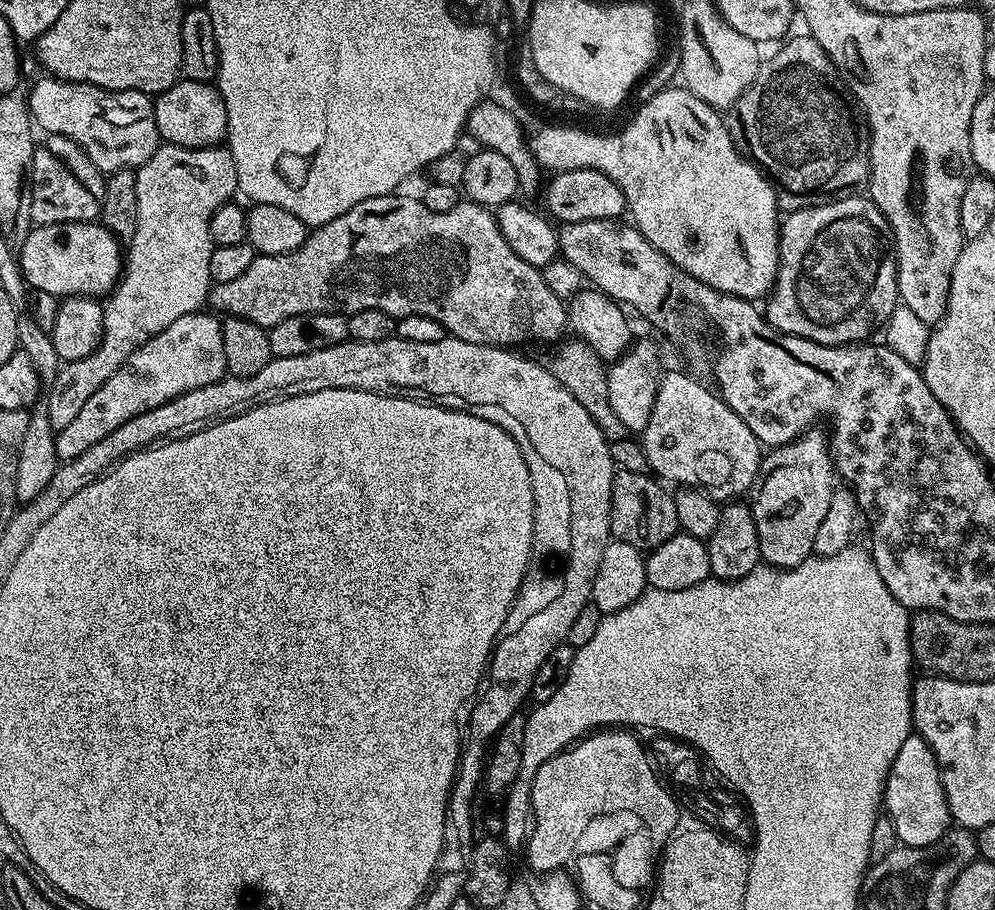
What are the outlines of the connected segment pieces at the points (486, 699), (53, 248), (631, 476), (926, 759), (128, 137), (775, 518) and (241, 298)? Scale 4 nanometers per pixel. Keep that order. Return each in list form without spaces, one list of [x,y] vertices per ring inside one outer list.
[[[578,570],[578,574],[568,572],[568,584],[566,584],[564,594],[558,596],[554,602],[550,602],[550,606],[538,608],[538,612],[536,612],[536,598],[534,598],[532,616],[526,618],[524,626],[514,634],[505,631],[492,649],[492,658],[486,673],[487,683],[483,685],[482,695],[471,705],[471,708],[473,707],[472,733],[469,736],[467,733],[466,743],[463,745],[460,757],[460,761],[464,763],[464,780],[460,780],[460,788],[452,785],[452,791],[456,793],[456,800],[448,798],[450,828],[456,833],[457,841],[473,839],[472,800],[477,799],[478,792],[473,790],[472,780],[482,780],[482,772],[476,769],[476,752],[487,753],[489,751],[490,741],[495,737],[500,725],[507,722],[511,716],[517,715],[521,711],[520,707],[523,706],[524,699],[526,701],[529,699],[534,674],[538,674],[538,666],[542,666],[546,654],[550,654],[550,650],[554,650],[554,646],[567,641],[568,631],[574,618],[578,618],[582,606],[589,604],[592,598],[592,584],[588,576],[590,576],[590,572],[582,572],[582,570]]]
[[[99,222],[41,224],[24,236],[20,273],[29,289],[46,290],[57,298],[100,298],[111,293],[122,275],[122,244]]]
[[[617,471],[612,483],[612,501],[608,515],[611,539],[621,540],[641,550],[651,550],[662,546],[662,542],[676,535],[680,527],[678,510],[674,510],[676,498],[663,487],[667,488],[648,472]]]
[[[918,734],[908,736],[906,742],[902,742],[902,750],[898,750],[898,758],[894,758],[888,779],[884,781],[882,804],[894,822],[894,830],[898,830],[899,843],[905,848],[925,848],[938,842],[953,823],[936,755]]]
[[[40,74],[40,77],[32,84],[32,89],[26,92],[26,99],[28,102],[28,110],[32,113],[32,119],[37,129],[41,128],[41,133],[49,136],[65,136],[70,138],[73,142],[81,148],[84,153],[90,158],[90,162],[94,162],[94,166],[102,174],[111,174],[122,170],[123,168],[137,169],[156,153],[157,148],[160,147],[162,141],[156,123],[154,122],[154,110],[152,109],[153,101],[149,99],[143,92],[107,92],[104,88],[95,88],[93,84],[74,84],[70,80],[57,80],[51,74]]]
[[[816,431],[803,432],[797,440],[771,449],[760,461],[760,473],[750,492],[760,558],[773,568],[793,568],[813,555],[818,526],[822,526],[822,518],[826,518],[826,510],[830,510],[838,473],[829,437]]]
[[[389,194],[387,196],[375,196],[366,198],[366,202],[358,202],[358,206],[350,206],[346,214],[334,218],[329,224],[320,228],[311,229],[310,235],[298,250],[278,254],[277,256],[257,255],[254,262],[238,278],[231,282],[213,284],[207,303],[217,308],[217,313],[224,312],[228,316],[241,316],[250,322],[254,322],[264,329],[274,327],[282,318],[294,318],[294,314],[310,314],[311,312],[338,312],[347,314],[358,310],[382,310],[382,314],[390,314],[394,317],[418,314],[426,318],[434,318],[451,339],[462,342],[474,342],[475,344],[494,344],[497,346],[520,346],[516,344],[528,344],[531,340],[556,340],[559,341],[565,335],[569,327],[568,310],[565,301],[560,301],[560,296],[544,281],[545,273],[526,262],[510,248],[506,238],[502,238],[502,230],[498,226],[493,209],[485,208],[483,204],[461,202],[454,206],[454,210],[446,210],[446,214],[434,214],[434,210],[426,210],[423,199],[412,196],[400,196],[401,194]]]

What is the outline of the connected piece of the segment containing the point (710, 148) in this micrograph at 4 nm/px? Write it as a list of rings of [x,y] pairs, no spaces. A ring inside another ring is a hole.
[[[669,86],[663,88],[661,92],[655,92],[649,100],[643,101],[639,105],[641,108],[632,116],[632,121],[621,130],[617,136],[603,136],[600,132],[587,132],[584,128],[563,128],[560,124],[548,124],[545,128],[540,128],[536,133],[531,133],[530,147],[534,158],[540,163],[541,169],[549,173],[569,172],[575,168],[596,168],[606,178],[610,178],[620,187],[624,195],[624,203],[627,211],[632,212],[631,223],[643,234],[647,240],[654,245],[659,252],[666,254],[670,262],[674,262],[679,268],[691,274],[694,278],[701,280],[703,284],[708,284],[712,288],[717,288],[720,292],[725,292],[731,296],[737,296],[743,300],[753,302],[767,297],[772,291],[772,286],[776,282],[776,272],[780,268],[780,226],[782,223],[782,211],[776,205],[776,192],[773,181],[745,153],[740,153],[737,141],[732,139],[729,125],[726,123],[717,109],[711,108],[702,98],[698,98],[686,88],[675,88]]]

